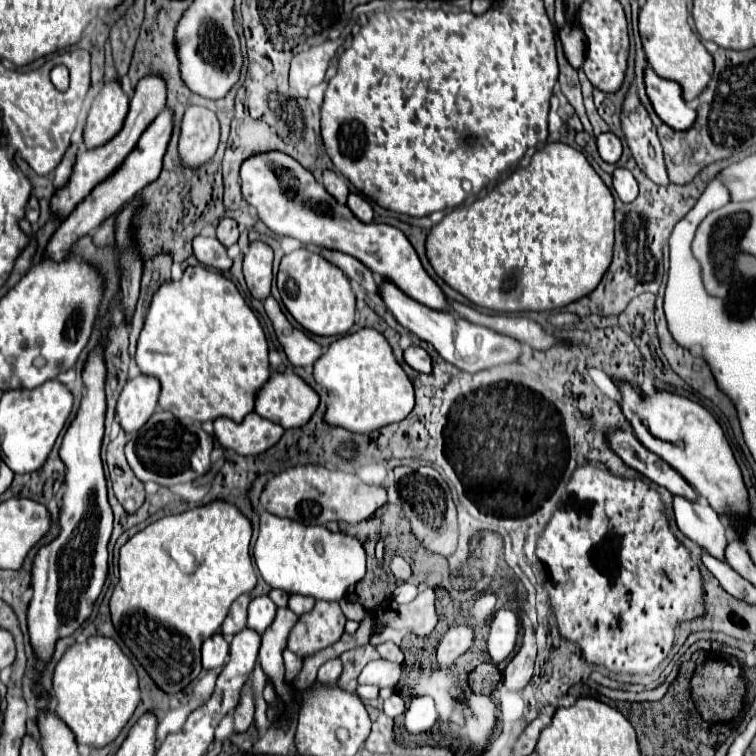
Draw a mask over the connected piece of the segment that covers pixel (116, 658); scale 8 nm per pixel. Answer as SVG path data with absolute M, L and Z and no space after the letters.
M88 637L68 647L54 667L52 695L56 699L54 713L70 727L76 743L88 747L112 743L140 703L136 669L116 641L108 637Z

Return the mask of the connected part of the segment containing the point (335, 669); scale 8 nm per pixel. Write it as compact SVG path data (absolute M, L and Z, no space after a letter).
M332 659L332 661L326 661L320 669L318 669L318 679L320 681L336 681L338 675L340 675L340 661L338 659Z

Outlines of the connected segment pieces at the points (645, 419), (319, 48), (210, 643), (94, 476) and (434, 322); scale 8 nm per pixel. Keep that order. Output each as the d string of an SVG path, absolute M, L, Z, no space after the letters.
M618 383L618 389L624 397L622 411L640 443L672 465L740 539L742 527L750 519L748 491L744 487L740 467L716 419L702 405L668 391L658 391L652 397L640 397L628 383Z
M328 41L316 45L304 53L298 53L290 63L290 87L300 95L308 97L308 89L322 83L330 59L338 51L340 41Z
M220 633L212 635L208 641L202 643L202 667L216 669L222 667L228 657L228 643Z
M98 347L90 353L84 373L86 397L76 413L76 419L68 427L60 457L66 463L66 493L60 507L60 535L44 545L32 569L32 601L28 609L28 631L34 653L38 657L38 669L42 669L54 653L54 643L60 637L72 635L92 613L108 573L108 539L112 533L112 509L106 497L106 479L100 459L100 445L104 435L104 349Z
M384 279L378 285L378 295L382 297L388 311L394 315L394 319L404 329L408 329L416 337L432 343L434 349L442 355L442 359L446 359L448 363L460 367L462 371L476 373L476 371L488 369L492 365L512 363L512 339L510 337L500 335L500 333L496 333L496 331L492 331L488 327L482 327L482 325L466 323L466 319L460 319L456 313L428 309L426 305L422 305L422 303L410 299L408 295L404 295L396 285L388 283L388 279Z

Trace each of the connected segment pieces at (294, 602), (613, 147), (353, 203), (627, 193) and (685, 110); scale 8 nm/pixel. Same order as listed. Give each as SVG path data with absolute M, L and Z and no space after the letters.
M290 595L290 603L288 603L288 607L294 611L294 613L298 613L298 615L304 615L304 613L308 613L312 607L314 607L314 603L316 603L316 599L314 597L308 597L308 595Z
M612 131L602 133L598 137L598 153L606 163L616 163L620 159L620 155L622 155L620 139Z
M350 193L350 195L348 195L348 207L350 207L350 211L352 211L360 221L372 223L372 207L370 207L370 203L368 203L362 195Z
M618 167L612 177L614 177L614 189L616 189L618 197L620 197L624 203L634 201L636 195L638 195L638 183L636 183L634 175L632 175L628 169Z
M646 69L646 91L658 117L676 131L686 131L696 121L696 109L690 109L682 97L682 87L676 81L658 77Z

